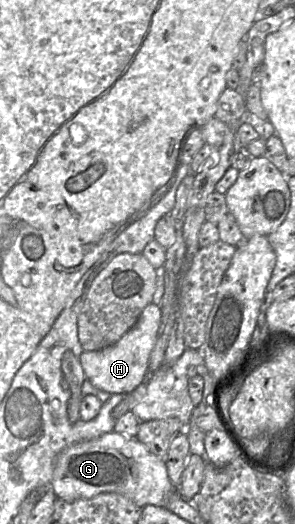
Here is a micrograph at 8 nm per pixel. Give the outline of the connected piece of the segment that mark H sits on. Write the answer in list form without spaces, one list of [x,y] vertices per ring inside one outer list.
[[[150,303],[141,312],[135,325],[114,344],[100,350],[82,351],[79,362],[86,379],[97,389],[110,394],[128,394],[149,375],[149,360],[155,346],[162,319],[159,305]]]

